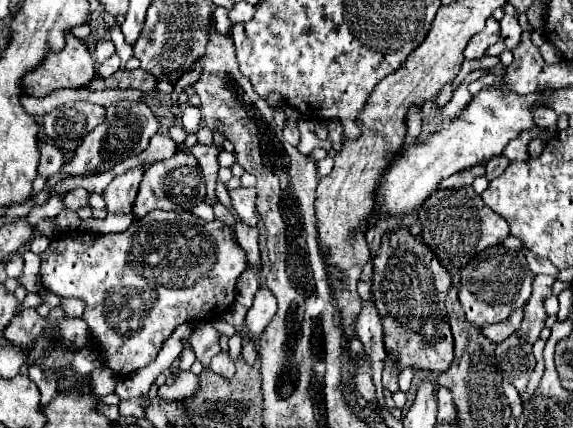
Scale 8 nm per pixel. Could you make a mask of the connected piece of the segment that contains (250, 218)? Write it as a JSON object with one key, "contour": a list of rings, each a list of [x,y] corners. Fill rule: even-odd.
{"contour":[[[236,188],[236,190],[228,190],[230,200],[232,200],[232,208],[236,210],[236,214],[240,216],[240,220],[248,226],[256,226],[258,224],[258,214],[254,208],[254,188]]]}

